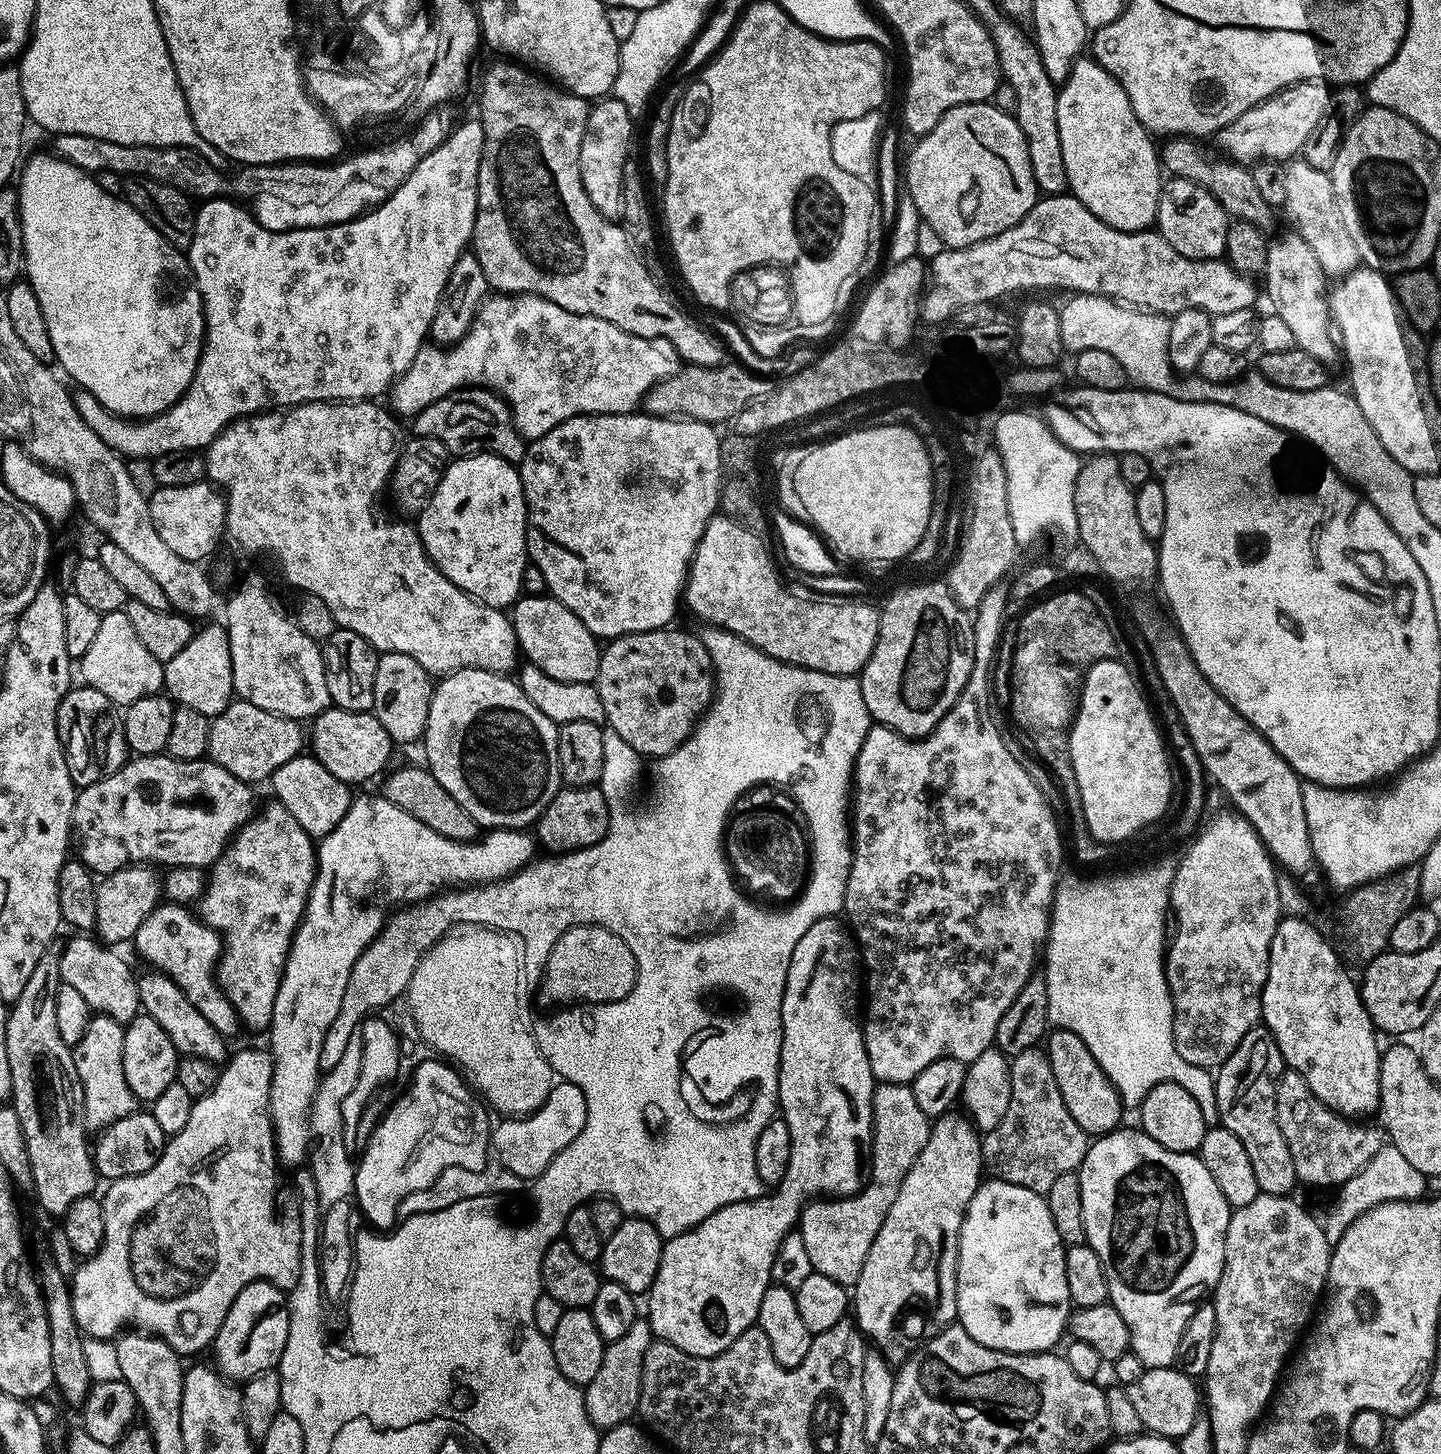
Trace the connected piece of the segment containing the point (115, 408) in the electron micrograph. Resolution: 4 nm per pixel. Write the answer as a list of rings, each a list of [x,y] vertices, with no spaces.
[[[36,156],[22,168],[19,177],[18,193],[20,199],[20,218],[24,235],[24,265],[27,283],[38,294],[38,304],[42,306],[42,314],[46,318],[46,326],[50,330],[50,342],[54,346],[55,363],[60,363],[81,385],[83,391],[94,394],[94,398],[108,412],[115,412],[120,418],[147,418],[159,416],[167,412],[184,397],[195,370],[199,366],[205,341],[205,316],[203,296],[196,277],[192,275],[192,265],[181,249],[172,244],[147,218],[119,196],[111,196],[102,190],[99,179],[95,175],[83,172],[78,166],[66,162],[61,156]]]

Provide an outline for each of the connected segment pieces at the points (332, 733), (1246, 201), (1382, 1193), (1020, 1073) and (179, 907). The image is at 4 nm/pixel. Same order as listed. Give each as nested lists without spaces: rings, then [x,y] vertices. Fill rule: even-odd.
[[[329,706],[311,721],[310,727],[312,727],[312,732],[310,728],[311,751],[317,760],[321,760],[328,767],[330,774],[334,774],[334,778],[338,778],[344,784],[355,786],[363,780],[372,780],[389,767],[388,759],[392,756],[394,741],[386,726],[378,722],[375,712],[371,710],[355,712]]]
[[[1172,138],[1162,148],[1162,164],[1165,169],[1172,171],[1173,177],[1182,180],[1192,180],[1201,184],[1228,212],[1229,217],[1237,220],[1245,220],[1254,226],[1258,226],[1264,235],[1273,235],[1276,228],[1276,210],[1262,198],[1257,177],[1252,177],[1247,172],[1243,163],[1231,158],[1216,160],[1213,164],[1204,164],[1208,160],[1208,152],[1203,148],[1201,141],[1196,138]]]
[[[1391,1142],[1385,1143],[1383,1147],[1366,1162],[1362,1171],[1352,1176],[1339,1189],[1340,1204],[1332,1204],[1328,1208],[1328,1217],[1323,1217],[1322,1227],[1324,1237],[1329,1246],[1335,1246],[1342,1238],[1342,1234],[1347,1230],[1352,1221],[1367,1208],[1373,1208],[1376,1204],[1383,1204],[1385,1200],[1403,1200],[1411,1197],[1416,1188],[1416,1183],[1421,1183],[1422,1177],[1406,1158],[1397,1150]]]
[[[1043,1047],[1024,1049],[1011,1057],[1010,1063],[1010,1106],[1006,1106],[1006,1118],[983,1137],[984,1166],[993,1177],[1046,1194],[1058,1174],[1079,1169],[1088,1152],[1090,1137],[1070,1118]]]
[[[161,903],[139,926],[134,937],[135,944],[148,966],[171,978],[172,983],[186,994],[186,998],[194,1002],[202,1018],[214,1026],[219,1036],[231,1038],[239,1034],[242,1029],[240,1015],[226,998],[216,975],[216,965],[222,955],[222,937],[204,923],[195,911],[182,904]]]

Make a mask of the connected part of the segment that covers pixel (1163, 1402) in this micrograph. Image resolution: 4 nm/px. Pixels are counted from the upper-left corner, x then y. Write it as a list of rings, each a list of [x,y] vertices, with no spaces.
[[[1176,1366],[1145,1370],[1134,1383],[1127,1385],[1126,1391],[1138,1418],[1142,1418],[1142,1429],[1157,1436],[1183,1438],[1198,1423],[1199,1416],[1196,1415],[1202,1412],[1197,1381]]]

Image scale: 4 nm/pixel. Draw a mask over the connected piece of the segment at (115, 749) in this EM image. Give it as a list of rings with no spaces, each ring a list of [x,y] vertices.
[[[87,686],[69,688],[58,708],[56,725],[64,743],[66,766],[77,789],[102,782],[102,778],[117,772],[130,759],[121,709],[102,690]]]

